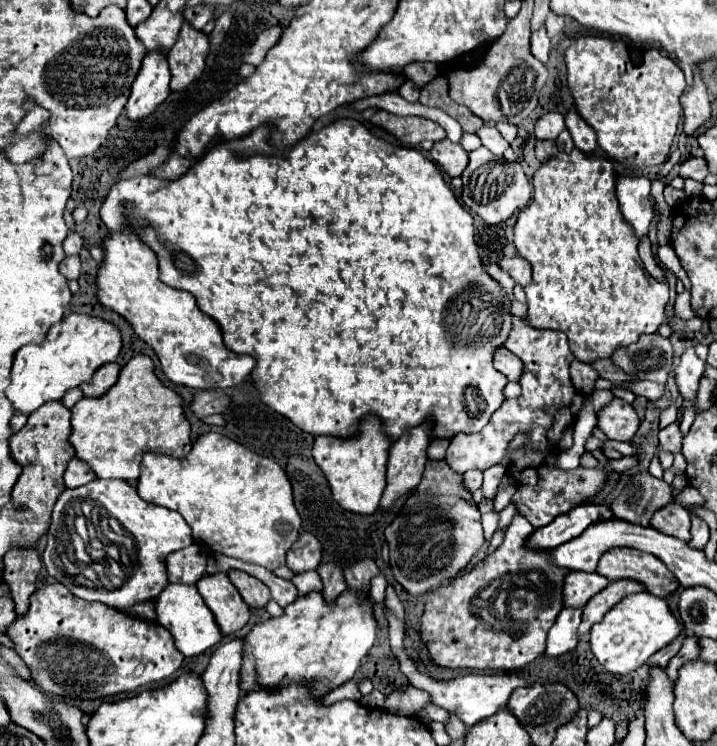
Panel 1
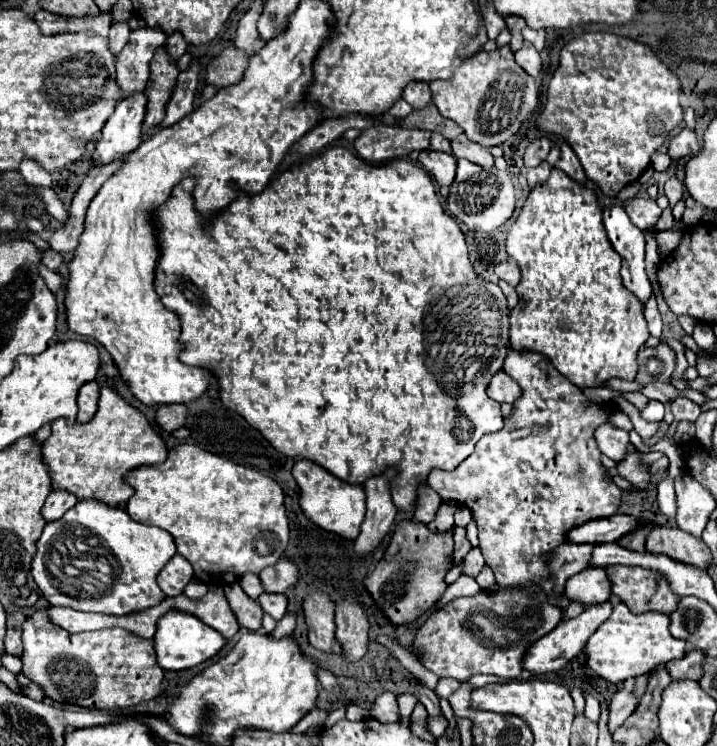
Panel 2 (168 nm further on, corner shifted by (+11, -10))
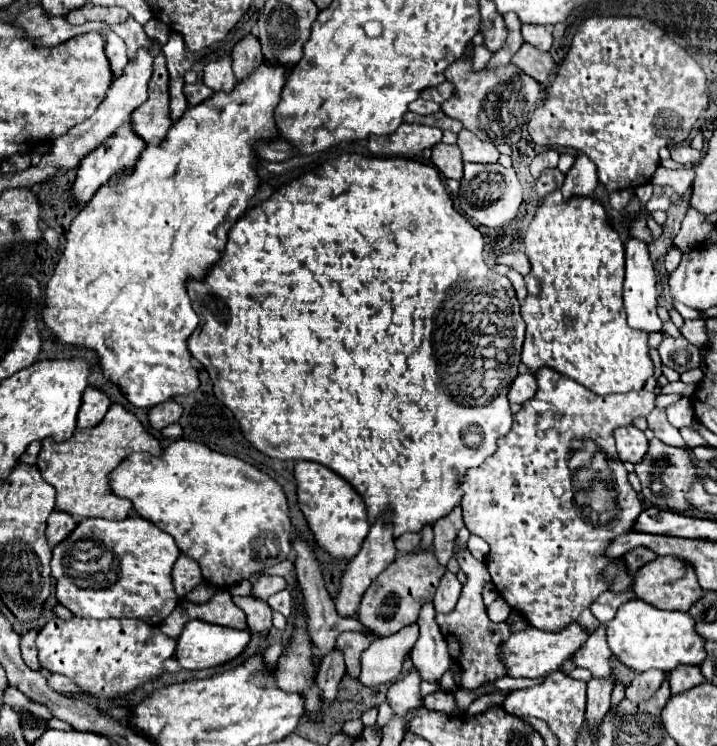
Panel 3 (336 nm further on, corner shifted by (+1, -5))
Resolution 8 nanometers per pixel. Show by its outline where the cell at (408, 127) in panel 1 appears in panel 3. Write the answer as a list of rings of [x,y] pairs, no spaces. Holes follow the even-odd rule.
[[[401,123],[393,135],[387,137],[377,137],[371,135],[367,141],[367,149],[373,155],[399,155],[399,157],[417,157],[421,155],[423,149],[433,147],[435,143],[441,141],[443,131],[437,127],[427,127],[427,125],[407,125]]]

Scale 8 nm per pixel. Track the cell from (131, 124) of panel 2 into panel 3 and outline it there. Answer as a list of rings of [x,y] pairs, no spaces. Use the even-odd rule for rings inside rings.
[[[127,121],[127,125],[123,125],[123,129],[119,129],[119,133],[115,133],[115,137],[111,137],[111,141],[105,141],[101,147],[97,147],[93,153],[89,153],[79,169],[77,169],[77,177],[75,177],[75,183],[71,187],[71,199],[75,205],[85,205],[93,199],[93,195],[99,191],[101,185],[105,185],[109,179],[117,177],[117,175],[123,175],[123,173],[129,173],[131,169],[135,169],[135,163],[141,155],[141,151],[145,149],[145,141],[139,139],[133,129],[131,129],[131,121]]]

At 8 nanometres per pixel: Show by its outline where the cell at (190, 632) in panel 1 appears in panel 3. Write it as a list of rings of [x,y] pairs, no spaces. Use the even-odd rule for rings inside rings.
[[[191,621],[185,625],[181,637],[177,639],[175,659],[179,661],[183,669],[191,669],[191,671],[217,667],[217,665],[229,663],[235,657],[239,657],[243,649],[249,645],[249,639],[251,639],[251,633],[247,629],[237,631],[237,629],[223,629],[219,625],[207,625],[205,621]]]

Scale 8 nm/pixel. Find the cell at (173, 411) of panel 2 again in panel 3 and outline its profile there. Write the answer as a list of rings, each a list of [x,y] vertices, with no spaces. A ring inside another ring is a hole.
[[[163,401],[149,409],[149,423],[153,429],[163,429],[171,423],[177,423],[181,413],[183,413],[181,405],[177,405],[175,401]]]

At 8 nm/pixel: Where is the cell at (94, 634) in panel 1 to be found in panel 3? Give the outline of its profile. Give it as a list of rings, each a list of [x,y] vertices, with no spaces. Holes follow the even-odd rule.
[[[53,617],[51,621],[47,621],[47,625],[37,635],[39,661],[47,671],[65,675],[73,679],[83,689],[83,693],[105,697],[105,699],[125,695],[133,691],[135,687],[159,677],[163,671],[163,661],[175,653],[175,647],[177,645],[173,645],[173,639],[163,635],[159,627],[151,627],[139,619],[101,619],[97,621],[97,619],[77,619],[77,617],[73,619]]]

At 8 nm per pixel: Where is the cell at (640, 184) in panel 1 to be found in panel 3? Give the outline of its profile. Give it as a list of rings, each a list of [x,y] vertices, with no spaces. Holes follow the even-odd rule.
[[[629,235],[625,243],[627,255],[627,275],[625,275],[625,311],[631,329],[645,333],[661,331],[661,319],[655,311],[657,291],[655,291],[655,271],[649,259],[647,243],[633,239]]]

